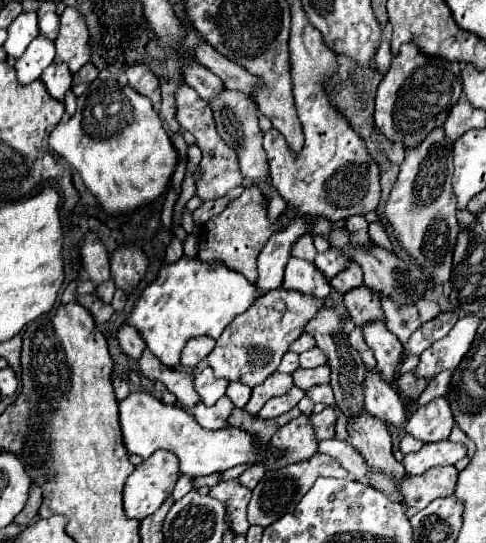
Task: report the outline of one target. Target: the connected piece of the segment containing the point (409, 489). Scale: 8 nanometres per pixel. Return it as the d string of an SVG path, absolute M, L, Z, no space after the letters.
M435 466L421 476L405 476L399 482L399 494L407 506L423 510L439 496L451 496L457 484L455 466Z

